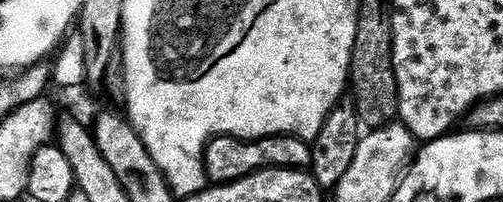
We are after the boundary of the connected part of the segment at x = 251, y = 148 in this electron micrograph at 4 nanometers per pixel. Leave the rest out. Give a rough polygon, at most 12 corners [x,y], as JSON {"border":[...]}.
{"border":[[285,133],[208,142],[204,170],[229,185],[263,169],[311,170],[316,150]]}

